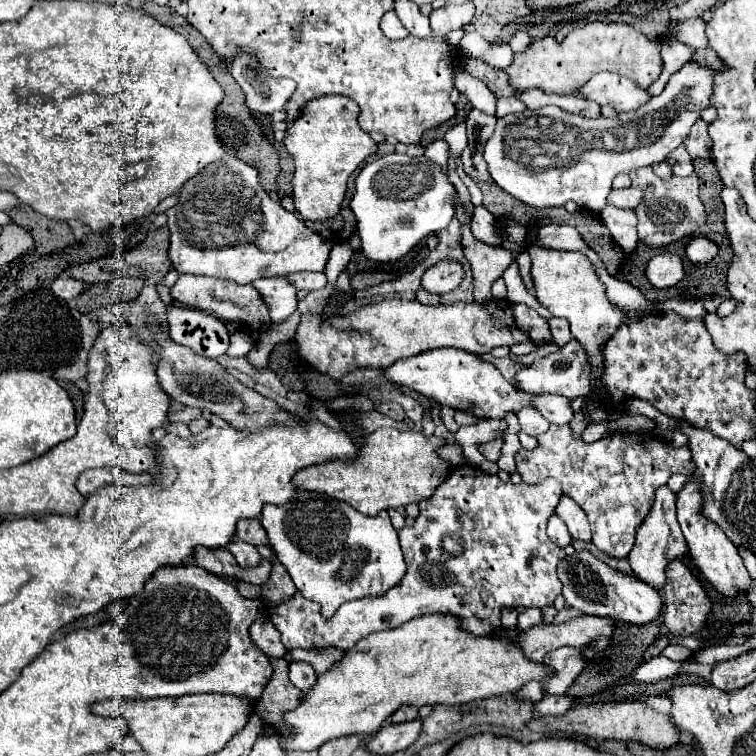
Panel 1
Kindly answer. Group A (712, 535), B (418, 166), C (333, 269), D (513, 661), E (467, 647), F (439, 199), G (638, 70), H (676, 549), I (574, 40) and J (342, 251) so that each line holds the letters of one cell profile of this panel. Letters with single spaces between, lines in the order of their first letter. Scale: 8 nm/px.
A
B F
C J
D E
G I
H

